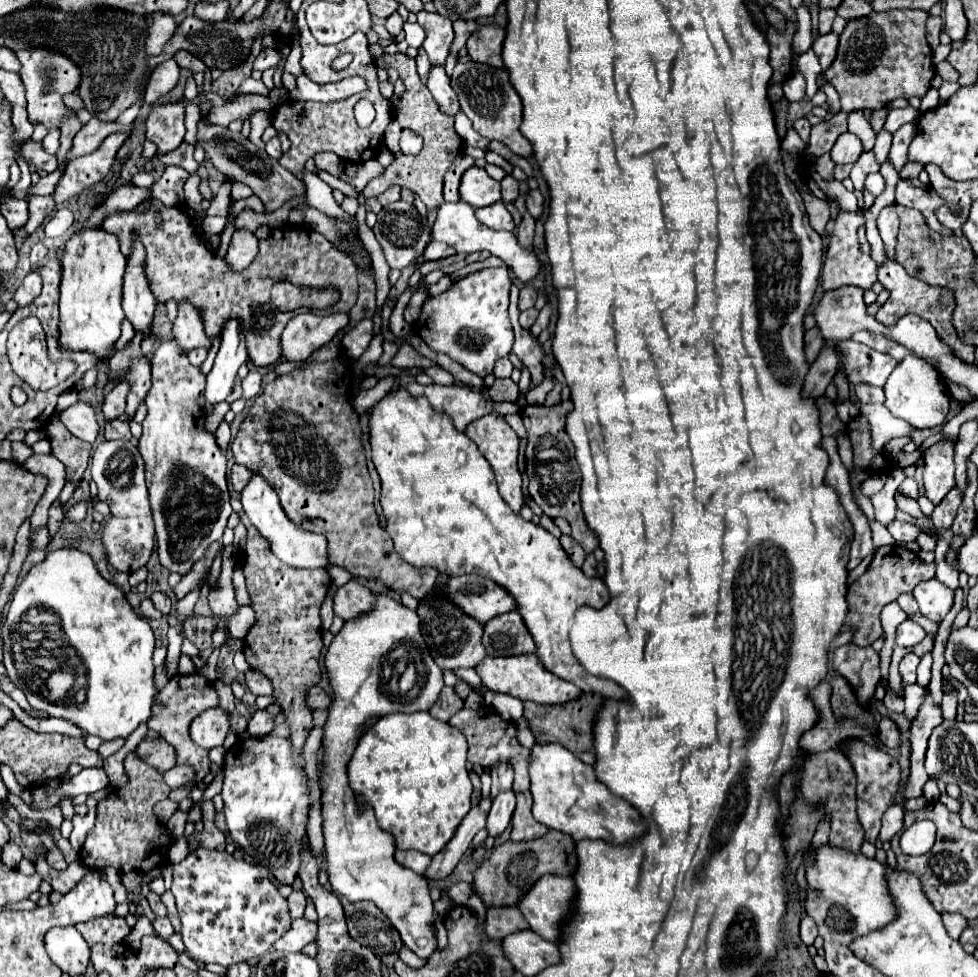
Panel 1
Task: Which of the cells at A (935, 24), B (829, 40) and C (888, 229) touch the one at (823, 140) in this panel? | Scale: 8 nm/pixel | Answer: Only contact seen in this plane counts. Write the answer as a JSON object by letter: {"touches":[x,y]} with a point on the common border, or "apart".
{"A":{"touches":[925,33]},"B":{"touches":[835,54]},"C":"apart"}

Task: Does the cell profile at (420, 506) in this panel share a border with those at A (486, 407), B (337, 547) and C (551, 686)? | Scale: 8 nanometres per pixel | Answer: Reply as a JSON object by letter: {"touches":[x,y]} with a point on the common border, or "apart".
{"A":{"touches":[436,409]},"B":{"touches":[404,559]},"C":{"touches":[557,675]}}

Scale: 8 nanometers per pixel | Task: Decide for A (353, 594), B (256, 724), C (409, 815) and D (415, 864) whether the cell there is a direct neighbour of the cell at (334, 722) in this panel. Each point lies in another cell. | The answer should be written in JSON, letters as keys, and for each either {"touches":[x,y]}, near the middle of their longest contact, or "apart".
{"A":{"touches":[367,612]},"B":"apart","C":{"touches":[366,806]},"D":{"touches":[403,866]}}

